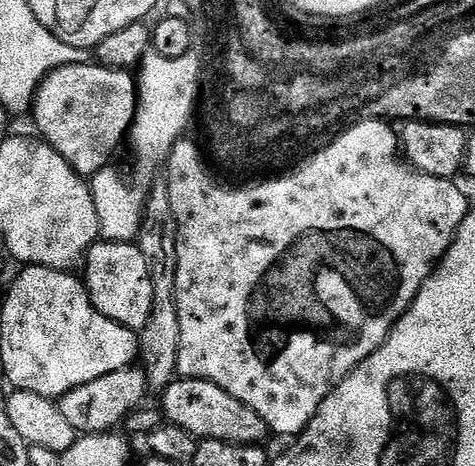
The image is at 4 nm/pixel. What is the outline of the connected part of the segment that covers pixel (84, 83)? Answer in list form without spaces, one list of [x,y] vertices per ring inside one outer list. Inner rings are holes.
[[[90,63],[63,64],[53,69],[41,82],[33,105],[38,135],[84,178],[92,178],[112,163],[111,155],[131,131],[139,96],[136,77],[130,71]]]

